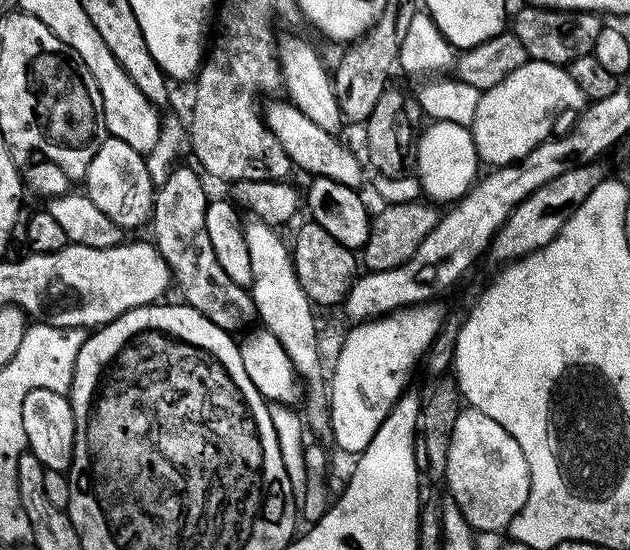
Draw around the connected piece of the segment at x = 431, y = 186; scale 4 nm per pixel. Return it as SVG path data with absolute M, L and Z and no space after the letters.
M432 122L430 126L417 139L417 178L422 194L428 200L451 205L462 199L476 182L481 168L479 150L470 130L460 124Z

